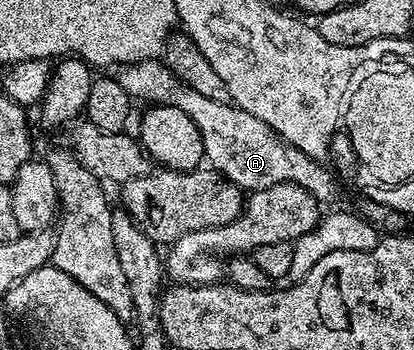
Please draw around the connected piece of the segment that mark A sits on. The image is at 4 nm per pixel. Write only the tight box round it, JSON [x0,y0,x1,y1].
[117,60,339,203]

